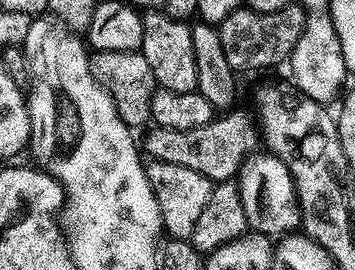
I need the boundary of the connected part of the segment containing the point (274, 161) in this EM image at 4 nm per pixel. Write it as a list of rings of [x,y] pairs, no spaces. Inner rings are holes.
[[[255,154],[242,164],[242,171],[236,177],[236,183],[240,190],[240,198],[244,202],[244,214],[246,215],[247,225],[253,231],[264,234],[271,238],[281,238],[291,235],[302,223],[302,209],[298,206],[298,191],[294,185],[292,174],[288,166],[276,155]]]

